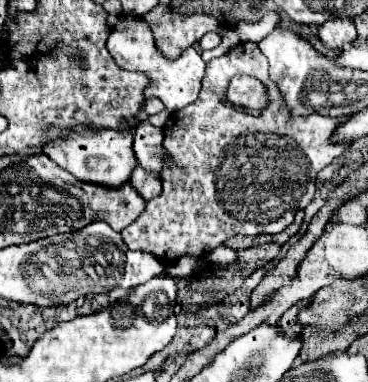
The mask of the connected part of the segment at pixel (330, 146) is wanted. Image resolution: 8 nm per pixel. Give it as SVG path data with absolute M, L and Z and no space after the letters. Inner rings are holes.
M257 43L235 45L223 57L213 59L207 65L197 101L169 115L163 127L163 151L165 157L169 157L173 163L165 163L163 191L159 193L159 197L147 201L143 215L133 225L121 231L125 245L131 251L147 251L165 263L173 263L183 253L205 257L233 235L275 235L285 231L291 225L295 213L311 203L317 173L351 145L351 141L331 141L335 129L345 121L349 121L349 117L333 119L317 113L303 119L293 119L283 103L281 91L267 75L267 61ZM237 73L257 77L265 81L265 85L269 85L271 105L259 117L237 111L235 107L227 107L221 101L225 97L229 79Z

